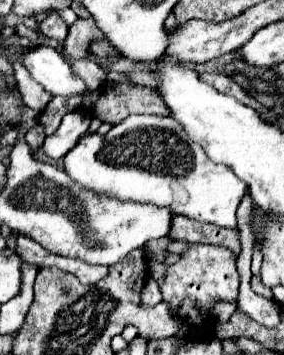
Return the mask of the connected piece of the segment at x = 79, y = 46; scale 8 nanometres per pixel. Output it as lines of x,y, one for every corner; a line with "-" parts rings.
92,17
88,19
78,19
70,31
68,37
64,41
64,51
70,59
80,59
86,55
88,45
92,39
104,39
104,33
100,29
96,29
96,23

